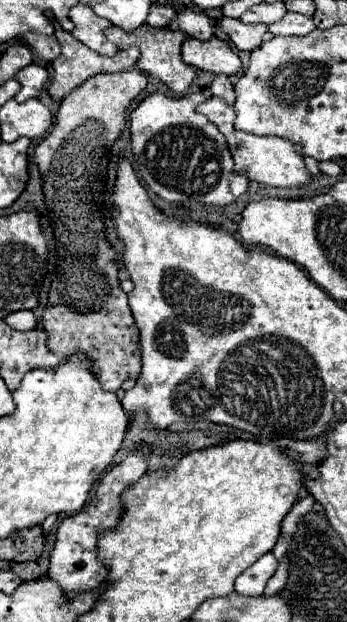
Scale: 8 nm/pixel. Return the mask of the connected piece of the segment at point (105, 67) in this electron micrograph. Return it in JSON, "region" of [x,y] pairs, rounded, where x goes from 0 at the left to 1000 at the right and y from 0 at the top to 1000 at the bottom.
{"region":[[[159,39],[159,58],[176,71],[176,90],[164,90],[153,96],[153,132],[141,138],[141,154],[159,164],[176,164],[205,145],[216,145],[228,135],[239,135],[239,129],[274,122],[274,119],[320,119],[320,116],[354,116],[389,106],[389,100],[401,96],[401,77],[366,77],[366,80],[343,80],[337,90],[314,93],[314,90],[291,90],[280,84],[268,84],[262,77],[251,77],[239,68],[216,64],[199,51],[187,51],[182,45],[170,45],[170,39]]]}

